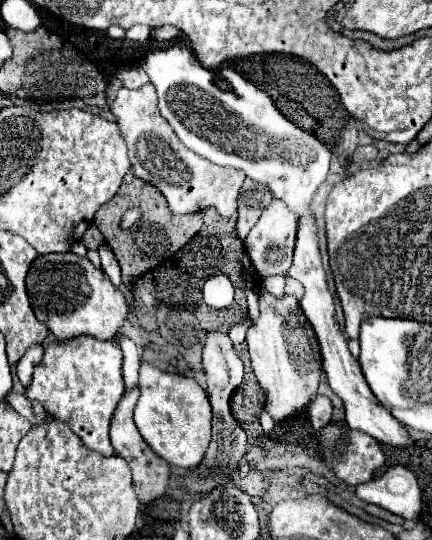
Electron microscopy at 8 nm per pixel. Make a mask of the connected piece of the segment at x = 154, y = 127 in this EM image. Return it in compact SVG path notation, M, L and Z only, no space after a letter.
M144 84L136 90L120 88L110 112L116 116L116 124L128 146L128 158L134 176L156 186L166 196L172 214L192 214L210 206L216 208L222 218L230 218L236 212L236 198L246 174L242 170L216 166L188 150L178 140L170 124L162 118L154 84Z

